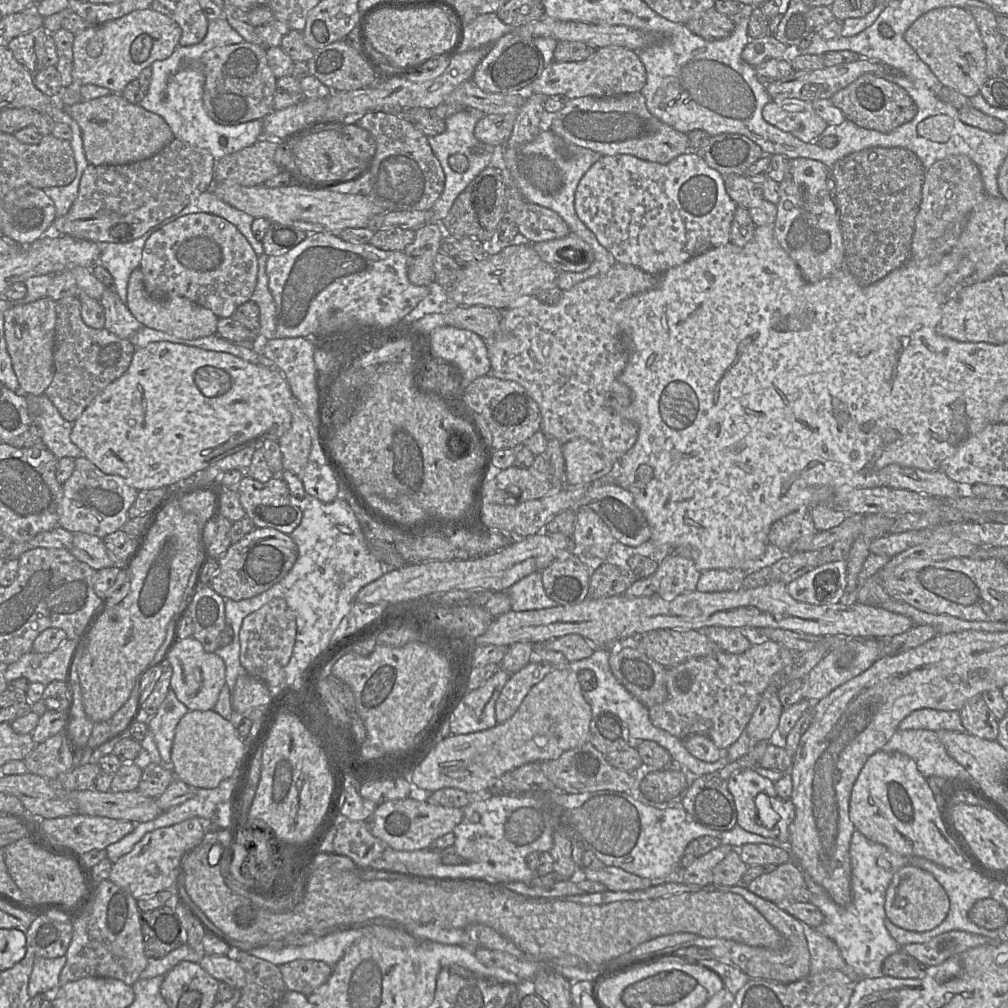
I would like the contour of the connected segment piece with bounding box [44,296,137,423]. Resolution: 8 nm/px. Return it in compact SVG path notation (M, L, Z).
M65 297L56 302L54 376L44 395L57 408L63 419L74 423L94 399L130 366L136 347L107 329L87 326L81 317L78 297Z

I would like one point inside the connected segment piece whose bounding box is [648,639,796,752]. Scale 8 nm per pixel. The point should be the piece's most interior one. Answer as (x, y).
(715, 696)

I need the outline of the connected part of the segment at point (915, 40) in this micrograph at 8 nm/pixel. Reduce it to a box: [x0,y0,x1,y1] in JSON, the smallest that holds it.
[904,7,988,98]

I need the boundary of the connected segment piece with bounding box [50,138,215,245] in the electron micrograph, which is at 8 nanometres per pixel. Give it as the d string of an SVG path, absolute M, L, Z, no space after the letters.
M175 138L152 157L135 163L125 165L89 163L81 177L76 200L64 217L54 220L50 232L91 240L100 245L135 240L165 219L182 211L203 192L211 190L214 184L214 166L215 159L207 149Z

